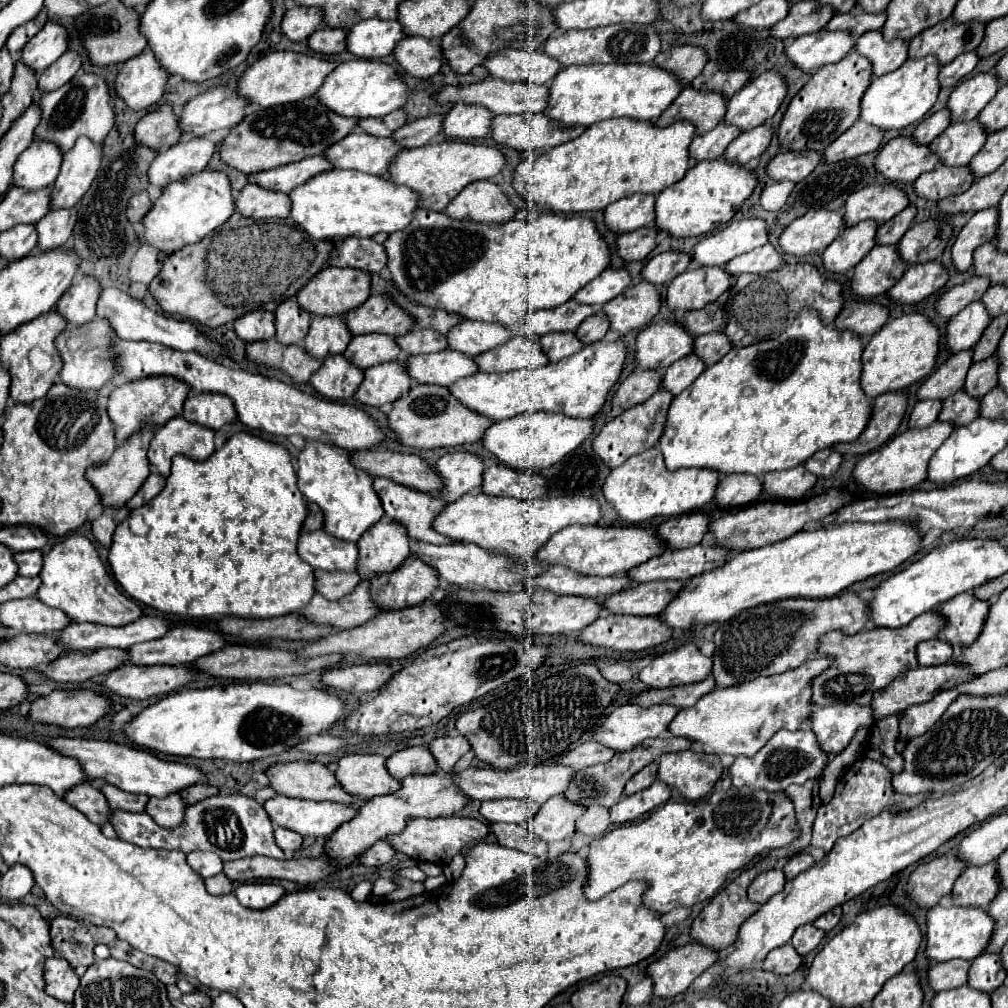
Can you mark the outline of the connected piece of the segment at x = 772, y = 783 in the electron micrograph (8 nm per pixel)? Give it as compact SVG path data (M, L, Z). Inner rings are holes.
M777 731L753 757L737 757L731 765L731 779L735 787L755 787L767 791L783 791L793 783L805 783L807 779L817 779L827 765L827 755L821 751L813 731Z

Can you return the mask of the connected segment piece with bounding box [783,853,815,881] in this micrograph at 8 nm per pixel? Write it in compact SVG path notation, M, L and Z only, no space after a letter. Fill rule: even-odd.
M799 853L799 855L791 857L791 859L787 861L787 865L783 867L785 877L791 881L791 879L793 879L793 877L797 877L801 871L809 869L813 863L815 863L815 859L813 859L809 853Z

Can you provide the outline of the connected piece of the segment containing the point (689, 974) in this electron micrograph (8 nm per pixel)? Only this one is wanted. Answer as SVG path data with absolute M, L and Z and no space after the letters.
M701 943L677 947L655 961L647 973L655 981L657 997L675 997L687 991L695 977L719 961L719 953Z

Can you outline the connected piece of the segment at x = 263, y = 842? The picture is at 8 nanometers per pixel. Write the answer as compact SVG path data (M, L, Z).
M213 795L199 803L185 807L183 823L175 829L159 827L147 813L125 813L111 811L109 823L115 827L117 837L135 843L139 847L153 849L177 849L183 853L191 851L213 851L223 861L235 861L251 855L265 855L273 859L283 859L283 851L277 847L273 837L271 819L265 813L263 805L245 795Z

